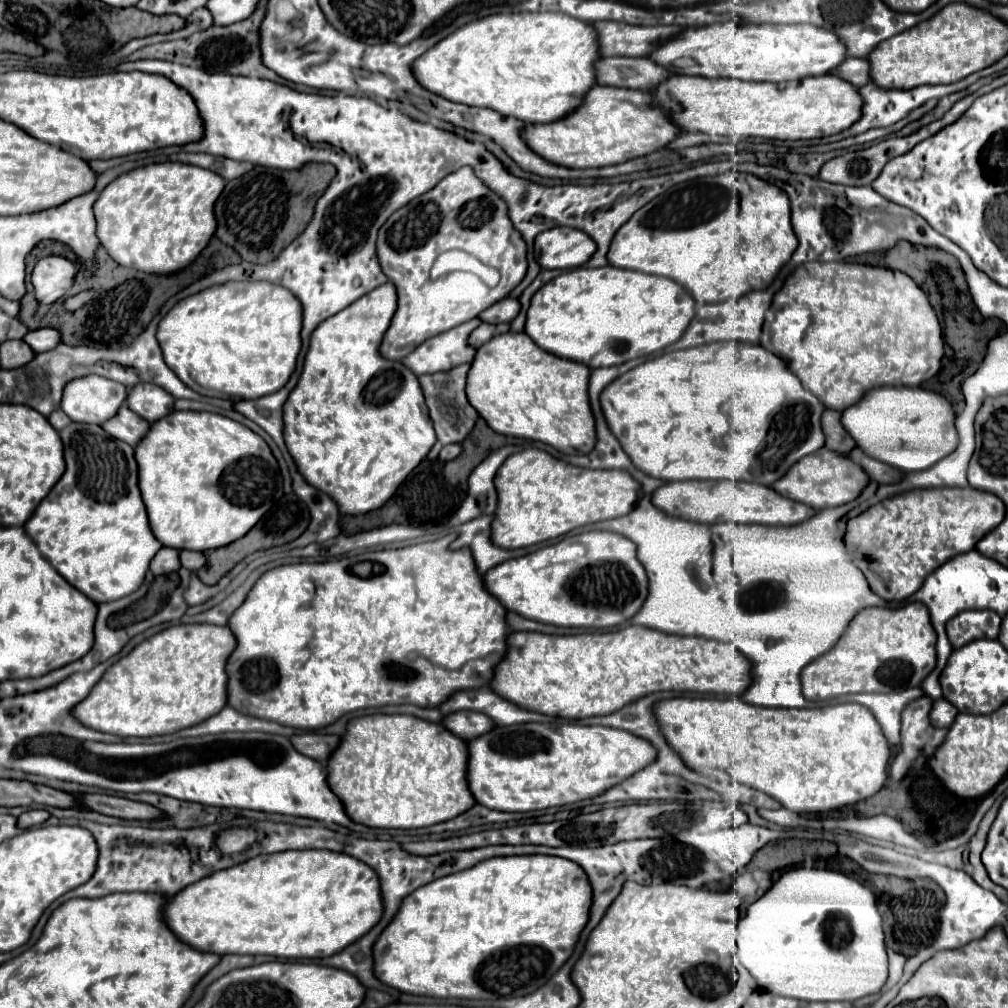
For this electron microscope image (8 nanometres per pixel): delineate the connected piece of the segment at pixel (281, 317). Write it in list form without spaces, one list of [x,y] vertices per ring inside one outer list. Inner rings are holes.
[[[228,281],[224,285],[208,287],[170,309],[158,325],[158,341],[166,365],[170,365],[190,389],[206,397],[240,401],[274,393],[288,383],[302,347],[300,329],[302,305],[288,289],[268,281]]]

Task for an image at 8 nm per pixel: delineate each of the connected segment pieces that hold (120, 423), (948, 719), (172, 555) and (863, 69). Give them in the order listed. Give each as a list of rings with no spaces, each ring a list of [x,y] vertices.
[[[122,405],[120,411],[102,425],[102,429],[106,429],[106,433],[110,433],[112,437],[118,437],[120,441],[126,441],[128,445],[136,447],[138,441],[148,433],[150,423],[130,411],[128,405]]]
[[[942,697],[942,699],[934,701],[932,711],[930,711],[930,721],[932,721],[934,727],[950,727],[956,715],[958,715],[958,709]]]
[[[162,547],[156,557],[152,559],[152,565],[150,565],[150,571],[154,575],[166,575],[166,573],[172,573],[172,571],[178,571],[182,565],[178,561],[178,549],[172,549],[172,547]]]
[[[850,57],[834,73],[840,75],[840,77],[844,77],[846,81],[854,83],[856,87],[864,87],[864,85],[868,85],[872,81],[870,79],[870,63],[866,59]]]

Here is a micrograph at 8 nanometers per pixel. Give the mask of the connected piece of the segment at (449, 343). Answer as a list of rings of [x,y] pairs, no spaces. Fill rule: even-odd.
[[[472,319],[454,329],[448,329],[446,333],[430,337],[428,341],[418,345],[410,355],[402,359],[404,365],[410,367],[416,375],[450,371],[454,369],[454,365],[460,365],[460,363],[470,365],[474,361],[476,347],[468,343],[468,335],[480,323],[482,323],[480,319]]]

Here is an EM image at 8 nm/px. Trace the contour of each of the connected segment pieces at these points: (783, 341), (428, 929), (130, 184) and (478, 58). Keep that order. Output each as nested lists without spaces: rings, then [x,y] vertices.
[[[810,263],[810,265],[802,265],[798,267],[784,283],[784,287],[774,295],[772,307],[766,313],[766,321],[762,327],[762,339],[760,345],[766,347],[768,351],[772,351],[774,355],[782,357],[788,361],[788,367],[794,371],[794,375],[802,381],[802,385],[812,391],[826,407],[836,409],[836,411],[844,411],[846,407],[854,405],[856,401],[862,399],[862,395],[874,387],[882,387],[882,385],[906,385],[906,387],[918,387],[924,381],[928,381],[930,377],[934,377],[940,371],[940,361],[944,357],[944,339],[942,339],[942,327],[940,321],[926,297],[926,293],[902,271],[892,271],[892,269],[884,269],[884,267],[870,267],[870,265],[858,265],[858,263]]]
[[[514,855],[514,857],[494,857],[490,861],[482,861],[474,865],[474,869],[468,869],[466,873],[456,873],[450,877],[442,877],[438,881],[432,881],[432,885],[424,885],[416,893],[404,899],[402,909],[394,917],[394,921],[382,931],[374,945],[374,971],[376,977],[382,979],[386,985],[412,993],[412,995],[430,995],[430,997],[456,997],[456,999],[486,999],[494,1001],[500,997],[518,997],[532,993],[534,989],[542,987],[550,977],[570,959],[574,953],[574,947],[580,939],[582,929],[586,927],[586,921],[590,917],[590,881],[586,877],[586,871],[580,869],[580,865],[562,859],[562,857],[550,857],[550,855]]]
[[[156,163],[112,181],[98,201],[94,215],[98,239],[110,257],[144,273],[176,273],[188,267],[214,235],[214,201],[226,181],[202,167],[184,163]]]
[[[560,11],[504,12],[472,21],[448,35],[414,61],[414,75],[420,85],[432,93],[440,93],[448,101],[490,107],[502,115],[534,125],[564,119],[582,105],[584,95],[596,85],[596,63],[600,57],[600,41],[592,23]]]

